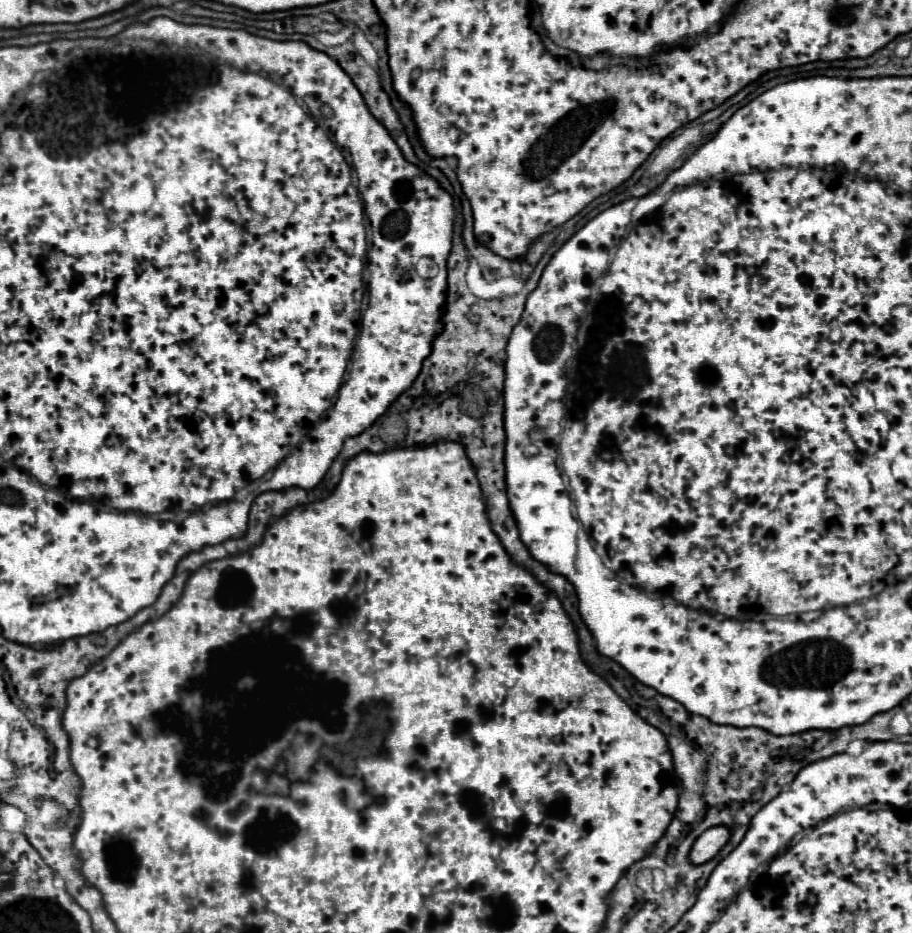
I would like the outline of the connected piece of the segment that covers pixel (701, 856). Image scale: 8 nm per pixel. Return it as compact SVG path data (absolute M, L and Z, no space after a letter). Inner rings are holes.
M713 826L695 840L689 858L693 864L703 864L711 860L727 842L729 842L729 830L725 830L725 826Z

